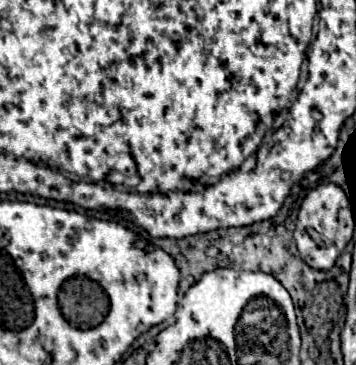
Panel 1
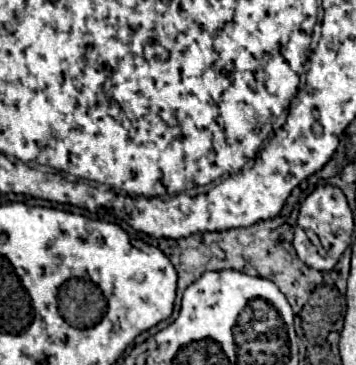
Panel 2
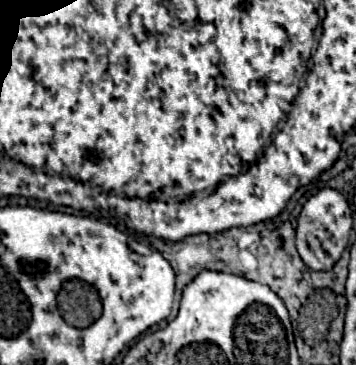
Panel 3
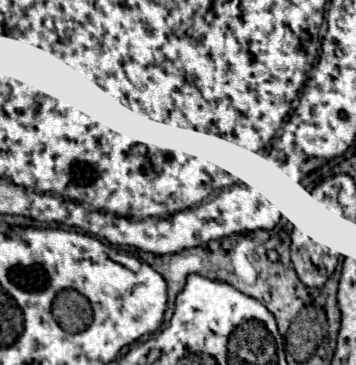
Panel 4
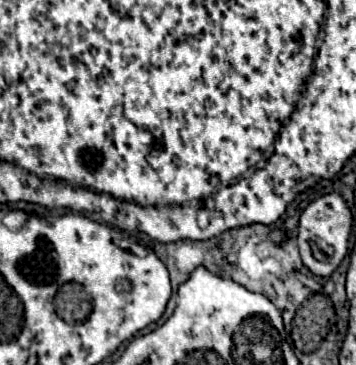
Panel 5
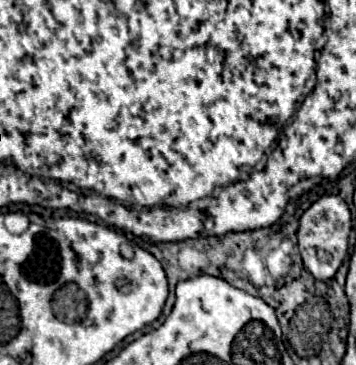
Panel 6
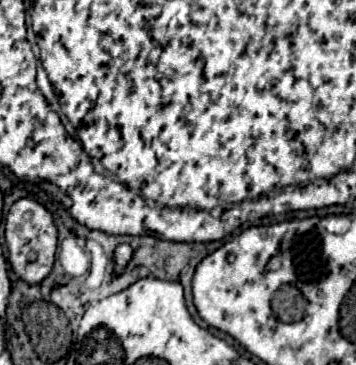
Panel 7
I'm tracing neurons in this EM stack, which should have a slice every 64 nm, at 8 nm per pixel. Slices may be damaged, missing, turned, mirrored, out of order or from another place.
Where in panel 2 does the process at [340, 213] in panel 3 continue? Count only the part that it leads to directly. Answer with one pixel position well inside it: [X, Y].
[325, 227]

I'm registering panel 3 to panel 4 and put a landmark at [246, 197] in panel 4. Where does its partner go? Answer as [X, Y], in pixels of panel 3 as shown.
[251, 188]

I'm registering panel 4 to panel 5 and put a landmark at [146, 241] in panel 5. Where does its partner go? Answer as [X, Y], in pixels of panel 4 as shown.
[138, 255]

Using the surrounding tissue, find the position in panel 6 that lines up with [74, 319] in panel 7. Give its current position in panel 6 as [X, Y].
[281, 319]

